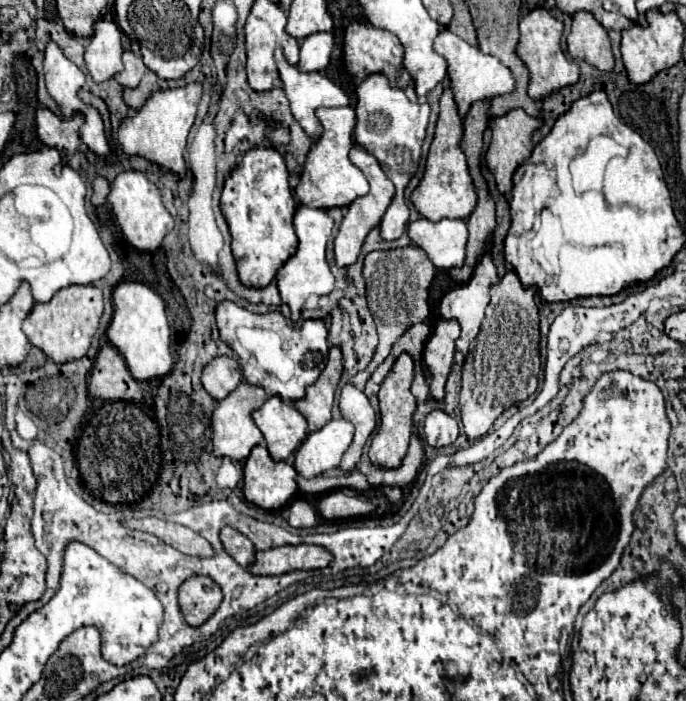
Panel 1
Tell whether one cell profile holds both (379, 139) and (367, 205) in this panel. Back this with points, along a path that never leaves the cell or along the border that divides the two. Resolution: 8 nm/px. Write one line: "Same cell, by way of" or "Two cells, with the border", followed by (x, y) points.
Two cells, with the border (354, 142), (363, 146), (378, 160), (382, 170), (394, 183), (396, 189), (394, 199), (388, 210), (386, 210), (386, 214), (384, 214), (379, 227)

